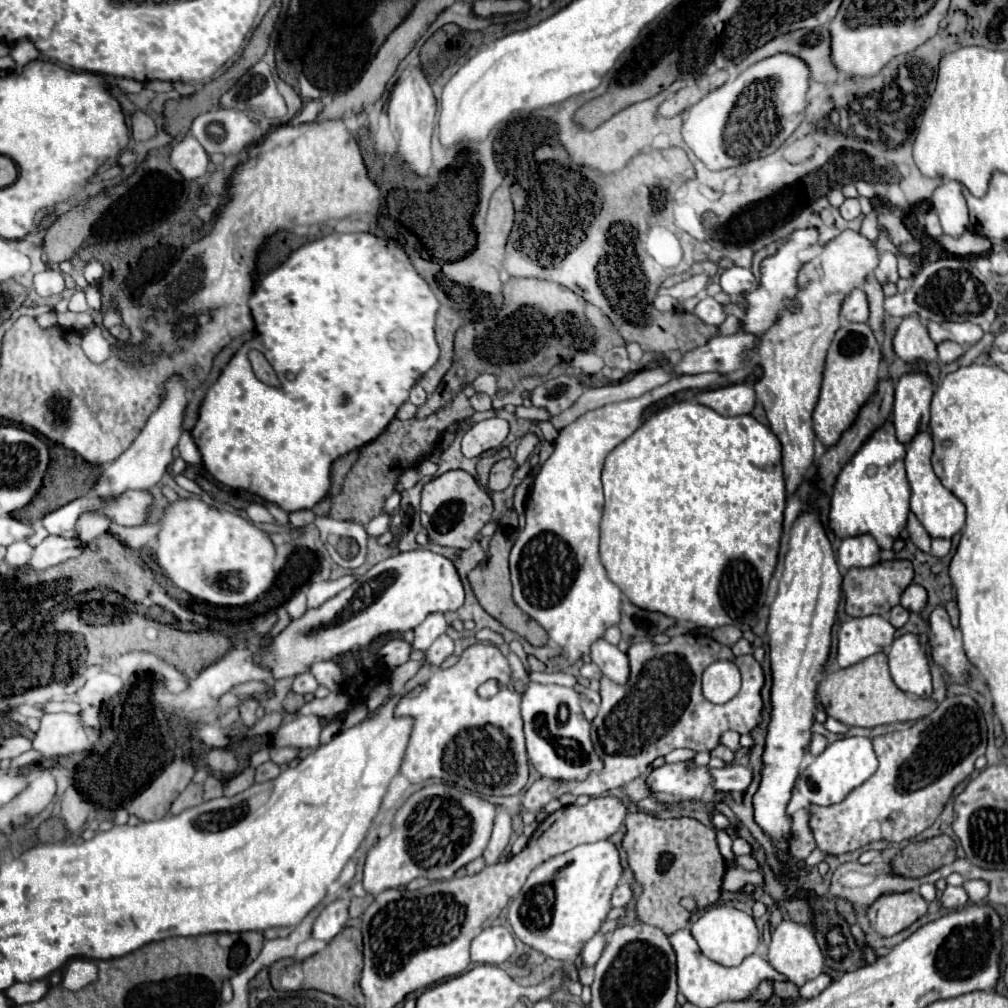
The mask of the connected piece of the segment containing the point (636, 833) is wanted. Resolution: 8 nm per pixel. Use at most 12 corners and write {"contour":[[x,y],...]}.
{"contour":[[695,818],[625,820],[641,922],[685,928],[719,900],[725,860]]}

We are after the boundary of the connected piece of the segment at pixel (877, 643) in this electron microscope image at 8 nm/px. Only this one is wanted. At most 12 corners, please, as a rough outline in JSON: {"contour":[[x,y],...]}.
{"contour":[[885,616],[851,618],[839,626],[839,668],[891,646]]}

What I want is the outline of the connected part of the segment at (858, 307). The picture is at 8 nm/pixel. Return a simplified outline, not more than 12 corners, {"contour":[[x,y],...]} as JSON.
{"contour":[[853,290],[843,302],[841,316],[867,322],[869,304],[863,290]]}

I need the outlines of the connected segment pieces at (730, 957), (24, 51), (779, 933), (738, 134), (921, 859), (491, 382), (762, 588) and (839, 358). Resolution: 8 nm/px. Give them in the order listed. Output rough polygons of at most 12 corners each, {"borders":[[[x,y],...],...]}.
{"borders":[[[707,908],[691,926],[701,952],[737,966],[757,950],[753,918]],[[29,40],[11,46],[11,58],[23,68],[43,56]],[[783,920],[769,964],[797,988],[823,972],[825,956],[807,926]],[[769,56],[687,110],[711,170],[777,150],[803,122],[809,66]],[[941,834],[911,842],[893,858],[893,872],[921,878],[957,858]],[[479,374],[473,382],[475,392],[497,394],[493,374]],[[697,402],[603,468],[601,562],[703,628],[765,606],[777,436]],[[845,324],[827,352],[813,430],[833,446],[879,382],[867,324]]]}

